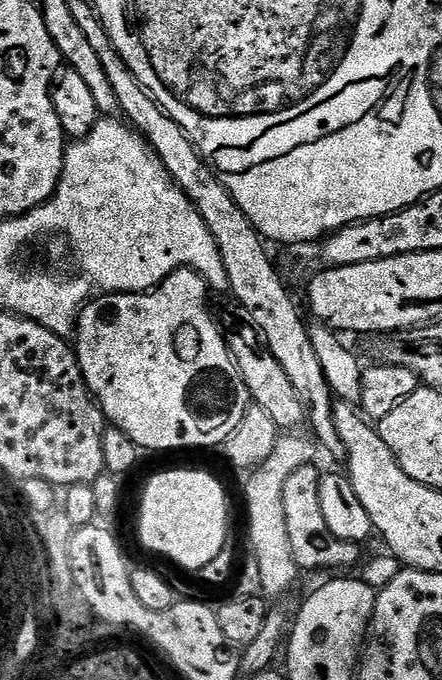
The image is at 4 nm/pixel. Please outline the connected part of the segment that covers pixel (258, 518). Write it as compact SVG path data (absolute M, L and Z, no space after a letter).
M300 434L279 437L270 456L249 475L253 476L244 488L244 500L248 503L248 540L256 555L256 572L260 575L259 591L268 598L286 595L295 586L298 575L296 559L290 550L290 534L286 531L286 510L282 510L282 490L294 470L317 459L318 445L315 439L307 435L296 435Z

